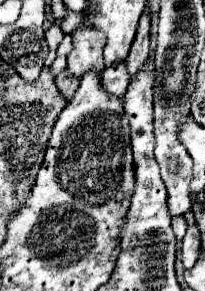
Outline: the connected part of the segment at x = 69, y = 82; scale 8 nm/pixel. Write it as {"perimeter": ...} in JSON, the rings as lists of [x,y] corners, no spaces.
{"perimeter":[[[63,71],[63,73],[59,73],[59,75],[57,75],[57,87],[61,89],[63,97],[69,101],[69,99],[73,97],[75,89],[79,87],[79,79],[77,79],[75,75],[71,75],[69,71]]]}

